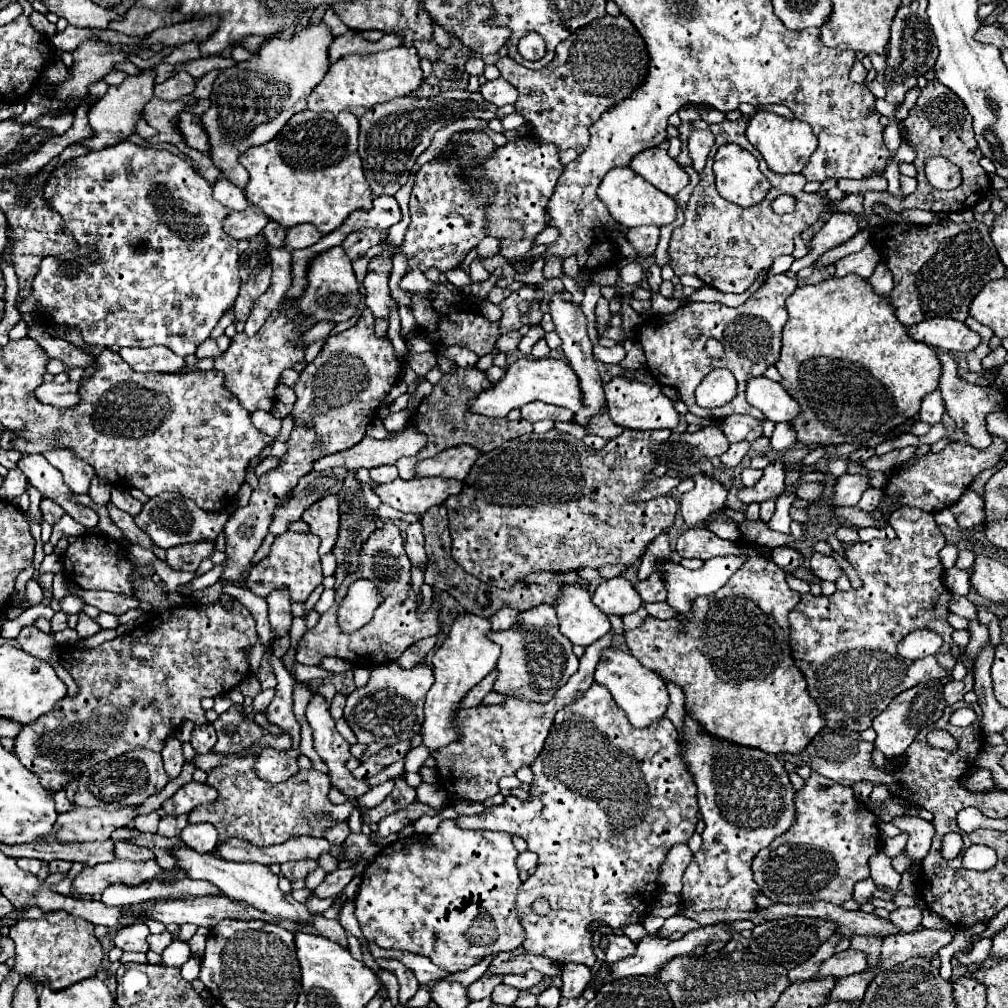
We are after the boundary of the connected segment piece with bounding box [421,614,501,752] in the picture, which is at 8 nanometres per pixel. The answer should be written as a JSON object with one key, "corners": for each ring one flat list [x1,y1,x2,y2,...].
{"corners":[[465,614,455,620,447,640,433,656,435,684,427,692,425,722,421,726,423,744,429,748,429,752,435,752,459,738,459,734,453,728,453,720,457,720,457,710,459,710,461,700,467,696,467,692,475,684,479,684,497,666,501,650,497,644,493,644,487,638,487,632,491,632,491,622,487,618]]}

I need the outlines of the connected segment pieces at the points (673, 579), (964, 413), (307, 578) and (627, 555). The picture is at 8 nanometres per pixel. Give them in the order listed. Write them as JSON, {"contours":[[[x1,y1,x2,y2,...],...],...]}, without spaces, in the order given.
{"contours":[[[735,556,735,558,711,558,699,570,685,570,683,566,679,566,671,560,663,560,655,566,655,572,659,572,663,578,663,584,667,590,667,604,675,608,677,616,683,616,683,614,691,612,691,600,693,598,715,594,715,590,719,590,741,564,743,564,743,558,739,558,739,556]],[[937,350,937,354,939,354,939,360,943,364,943,374,939,378,939,390,941,390,941,396,945,400,947,414,955,420,955,436,951,438,951,442,961,442,961,444,969,444,977,450,985,450,991,444,991,434,985,430,985,416,989,412,1005,408,1003,394,999,394,997,390,991,390,989,386,977,386,977,384,969,384,965,380,961,380,957,376,955,358,943,350]],[[287,532,283,536,277,536,271,546,269,556,251,568,247,576,247,588,261,598,267,598,269,592,273,590,287,588,291,602,305,602,309,594,323,582,323,572,321,572,317,550,319,550,319,538,315,538,313,534]],[[551,430,545,434,525,434,515,438,513,442,505,442,503,446,483,454,477,464,471,468,467,480,463,482,463,490,459,492,459,496,449,498,445,502,445,508,449,512,449,532,453,538,453,560,471,576,479,578,481,582,495,586,495,588,511,588,515,582,519,582,519,578,525,578,527,572,571,572,571,570,579,570,579,568,601,568,605,564,625,564,631,566,633,562,637,562,647,544,657,538,661,532,665,532,675,518,677,512,677,502,671,496,659,496,653,498,649,502,637,502,637,504,629,504,627,498,633,492,643,490,647,484,643,482,643,476,647,472,651,472,657,464,655,464,655,450,661,444,663,438,669,438,669,430,651,430,651,432,643,432,643,430,625,430,621,436,609,440,601,450,591,450,587,448,581,440,577,440,571,434,559,432,559,430]]]}

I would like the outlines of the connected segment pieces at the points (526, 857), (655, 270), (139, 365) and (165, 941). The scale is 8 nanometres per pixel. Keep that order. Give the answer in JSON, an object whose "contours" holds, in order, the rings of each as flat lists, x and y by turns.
{"contours":[[[525,850,525,852,521,852,521,854,517,856,517,868,519,868,519,870,529,872,529,870,533,870,535,866,537,866,537,854,535,854,535,852]],[[653,264,653,266,651,266,647,272,645,272,645,276,647,276,647,282,649,282,649,286,651,286,651,292,659,292,661,282,663,282,659,266,657,266,657,264]],[[165,346,151,348,121,348,119,356,135,370,135,372,177,372,185,366,185,360]],[[163,932,163,934,151,934,149,936,149,946,153,952,161,954,169,944,173,942,173,936,169,932]]]}

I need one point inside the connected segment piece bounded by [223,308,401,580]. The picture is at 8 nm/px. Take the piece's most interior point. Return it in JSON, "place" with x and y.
{"place":[338,393]}

